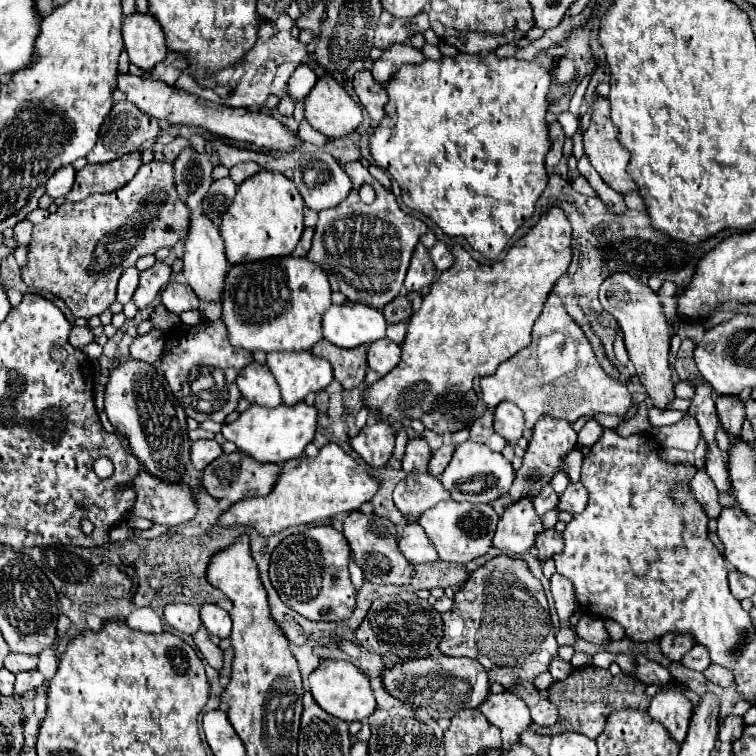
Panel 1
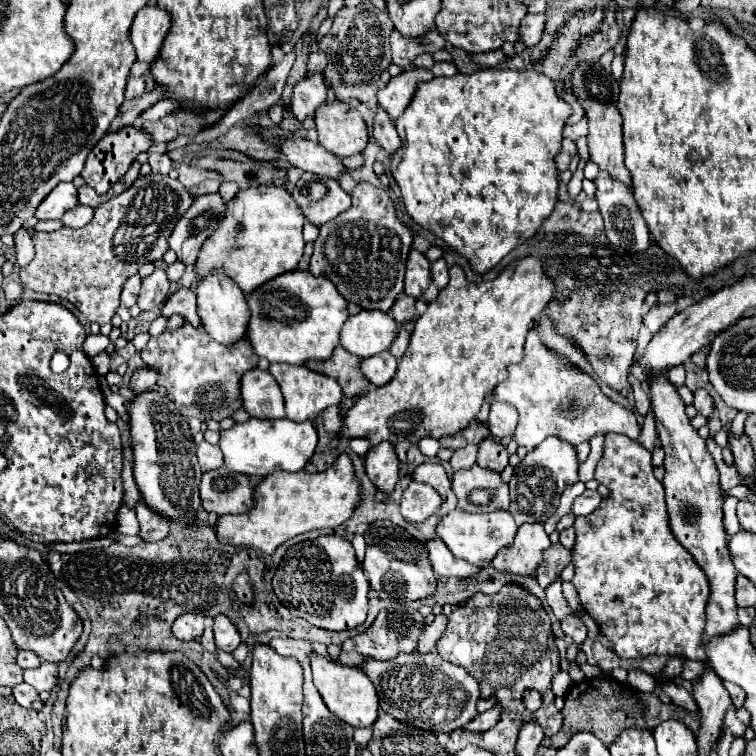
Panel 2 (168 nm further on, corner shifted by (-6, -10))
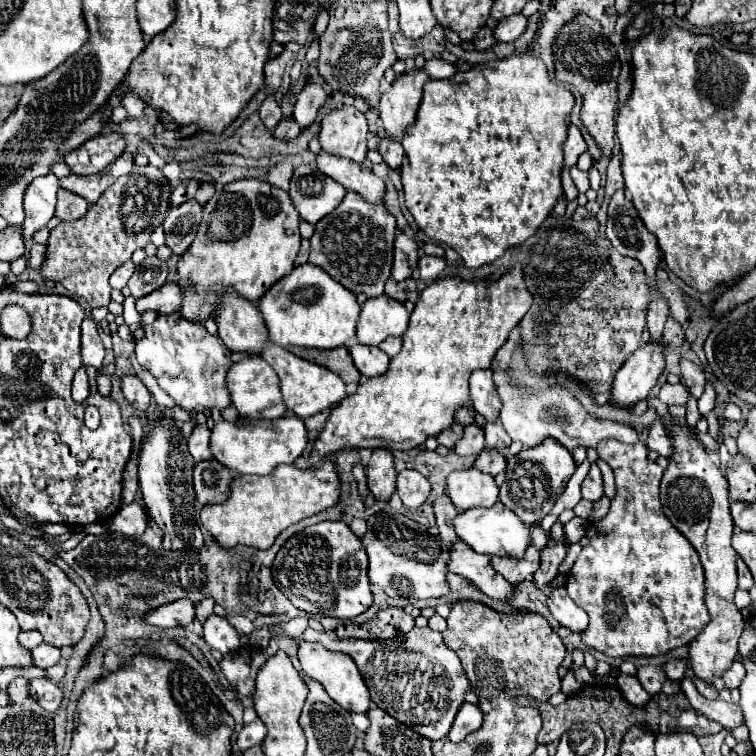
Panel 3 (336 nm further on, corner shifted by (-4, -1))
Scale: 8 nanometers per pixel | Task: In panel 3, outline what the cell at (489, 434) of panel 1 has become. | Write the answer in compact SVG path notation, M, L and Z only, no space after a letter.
M484 447L478 457L476 457L476 463L474 463L476 469L484 471L484 473L490 473L490 475L498 475L506 469L506 459L500 451L496 449L490 449L490 447Z

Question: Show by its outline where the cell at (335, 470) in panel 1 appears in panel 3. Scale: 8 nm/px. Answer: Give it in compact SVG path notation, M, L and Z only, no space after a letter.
M324 463L320 469L298 469L296 465L276 467L272 475L254 477L242 475L232 483L232 495L218 505L206 505L200 511L202 525L212 537L224 545L250 545L268 549L274 539L290 525L316 515L328 507L334 507L340 499L340 477L332 463Z

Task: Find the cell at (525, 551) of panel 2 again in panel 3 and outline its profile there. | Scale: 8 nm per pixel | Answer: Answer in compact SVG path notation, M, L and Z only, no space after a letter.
M532 525L530 529L534 529L534 539L522 557L492 557L492 567L512 585L532 579L532 575L536 573L536 567L540 565L542 543L548 541L540 525Z

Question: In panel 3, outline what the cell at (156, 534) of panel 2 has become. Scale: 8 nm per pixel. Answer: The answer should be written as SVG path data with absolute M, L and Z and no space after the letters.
M130 503L130 505L122 505L120 511L112 519L108 519L106 525L110 527L110 531L134 537L134 535L142 535L148 523L150 523L150 517L146 515L144 505Z

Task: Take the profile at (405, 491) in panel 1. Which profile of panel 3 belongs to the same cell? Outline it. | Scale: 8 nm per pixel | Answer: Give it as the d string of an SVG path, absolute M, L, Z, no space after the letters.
M406 469L398 473L396 493L400 495L406 509L418 509L430 495L430 483L424 475L414 469Z

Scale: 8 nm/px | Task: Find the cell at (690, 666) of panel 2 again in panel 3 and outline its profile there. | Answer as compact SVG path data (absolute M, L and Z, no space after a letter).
M672 659L664 665L664 671L670 679L682 679L684 673L686 673L686 659Z

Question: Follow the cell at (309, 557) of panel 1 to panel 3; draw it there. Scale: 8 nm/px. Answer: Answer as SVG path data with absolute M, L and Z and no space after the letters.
M324 521L292 535L278 551L272 575L276 587L302 611L312 615L328 615L338 619L352 619L372 605L368 583L368 557L358 537L346 523Z

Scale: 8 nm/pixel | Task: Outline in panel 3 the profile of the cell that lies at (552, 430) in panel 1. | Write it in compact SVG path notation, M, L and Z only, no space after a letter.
M544 439L532 449L522 449L518 455L508 457L506 481L500 487L500 503L512 509L526 525L540 523L554 507L558 495L564 491L568 479L576 471L576 461L570 451L556 443L556 439Z

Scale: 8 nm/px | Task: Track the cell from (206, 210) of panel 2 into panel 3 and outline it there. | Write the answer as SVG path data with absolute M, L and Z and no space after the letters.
M184 201L182 205L168 211L164 221L164 233L166 233L166 245L172 249L174 255L182 255L190 243L198 235L198 225L202 221L204 207L196 201Z

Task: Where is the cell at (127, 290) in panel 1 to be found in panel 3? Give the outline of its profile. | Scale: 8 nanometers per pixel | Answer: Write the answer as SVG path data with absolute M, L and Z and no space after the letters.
M132 261L122 263L122 265L112 273L112 277L110 277L110 285L112 285L112 289L122 291L122 289L126 287L128 279L132 277L132 271L134 271L134 263L132 263Z

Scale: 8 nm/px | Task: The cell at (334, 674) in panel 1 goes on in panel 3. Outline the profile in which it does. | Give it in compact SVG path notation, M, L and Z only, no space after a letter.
M302 641L298 647L298 659L300 665L304 669L304 673L316 681L320 681L326 689L326 693L346 711L350 713L366 713L370 707L370 691L356 667L356 663L352 663L352 659L344 653L334 653L328 651L326 647L322 647L320 643L310 643L310 641Z

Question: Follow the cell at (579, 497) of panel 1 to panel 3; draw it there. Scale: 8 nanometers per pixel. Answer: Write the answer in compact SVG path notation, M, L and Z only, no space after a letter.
M594 463L582 483L582 499L586 501L598 501L600 497L604 495L604 487L602 487L602 475L600 475L600 469L598 465Z

